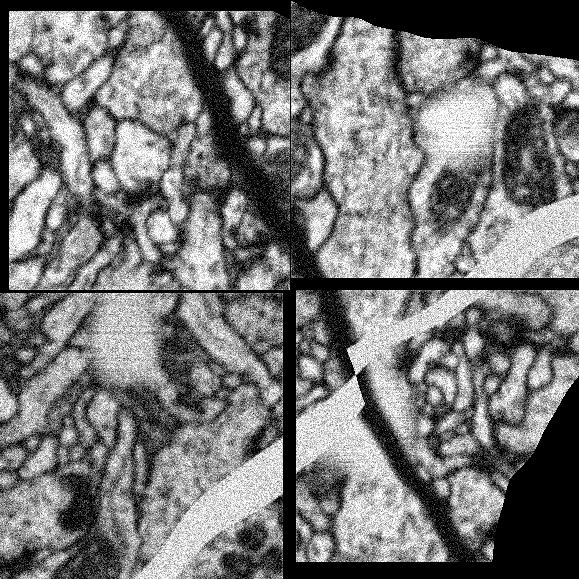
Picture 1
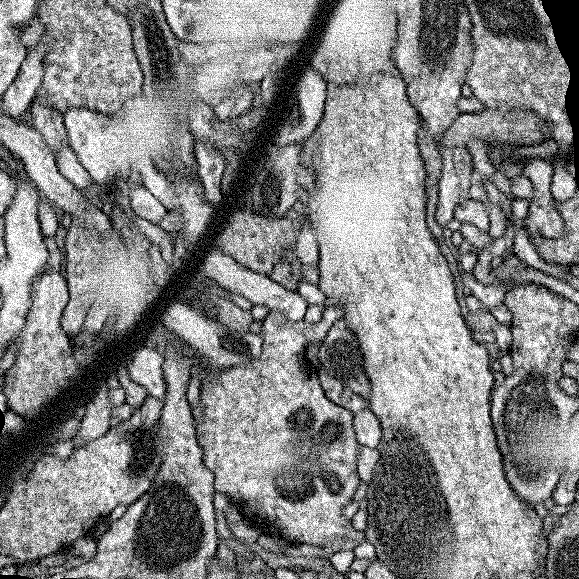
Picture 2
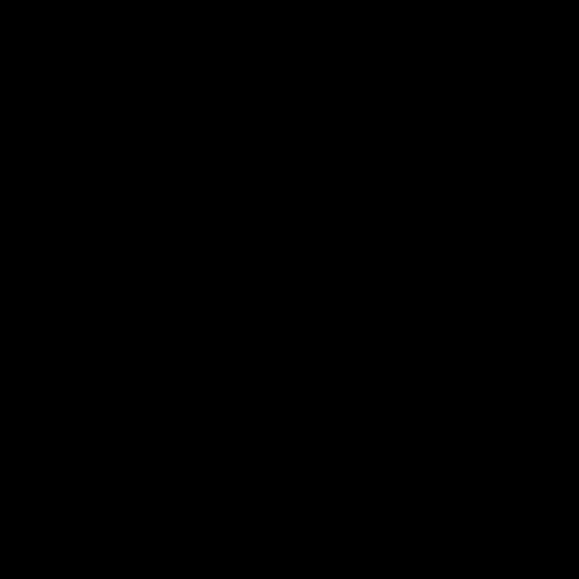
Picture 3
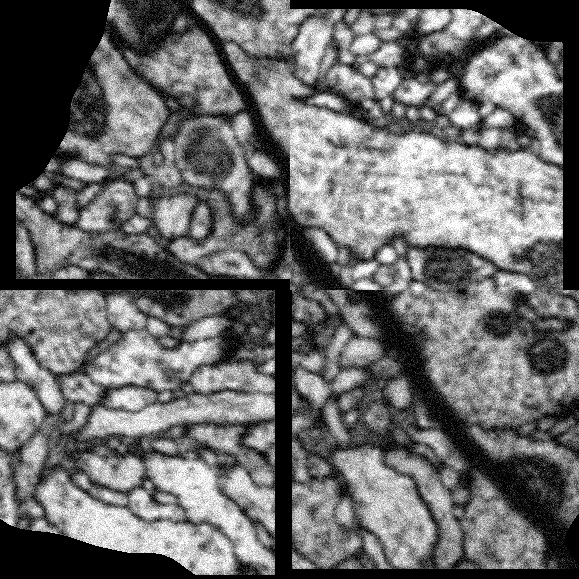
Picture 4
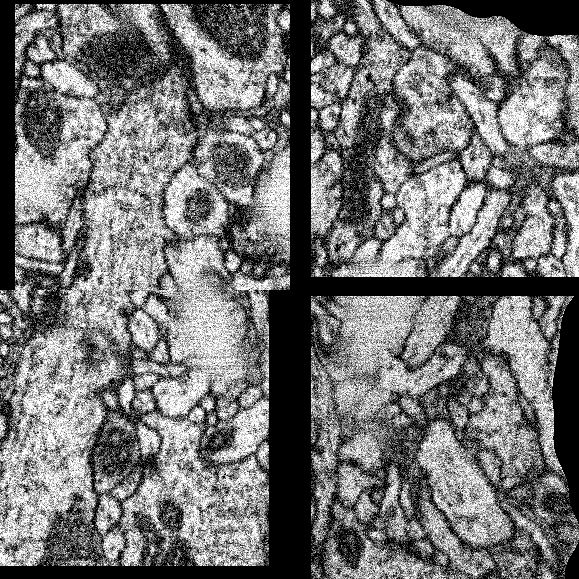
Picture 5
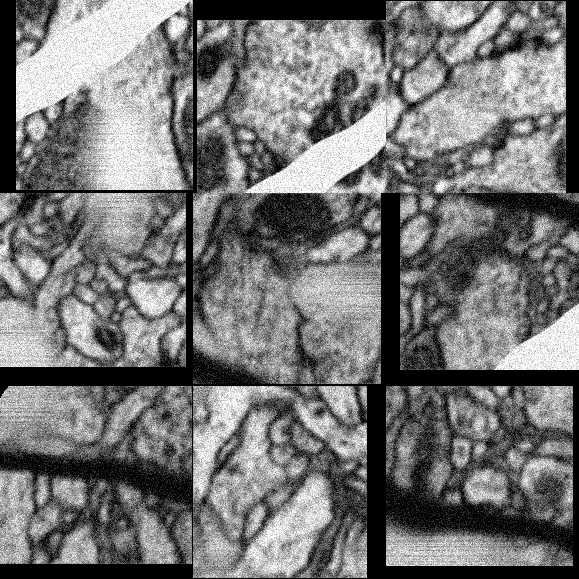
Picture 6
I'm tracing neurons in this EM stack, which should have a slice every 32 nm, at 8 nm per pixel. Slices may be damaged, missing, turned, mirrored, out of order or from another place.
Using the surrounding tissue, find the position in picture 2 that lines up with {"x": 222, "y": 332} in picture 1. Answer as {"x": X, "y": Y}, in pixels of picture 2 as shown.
{"x": 229, "y": 267}

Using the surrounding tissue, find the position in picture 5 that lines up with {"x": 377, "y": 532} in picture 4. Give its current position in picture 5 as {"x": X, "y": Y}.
{"x": 493, "y": 498}

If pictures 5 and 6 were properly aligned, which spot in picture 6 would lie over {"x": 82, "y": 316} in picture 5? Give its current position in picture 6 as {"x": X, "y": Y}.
{"x": 478, "y": 236}

